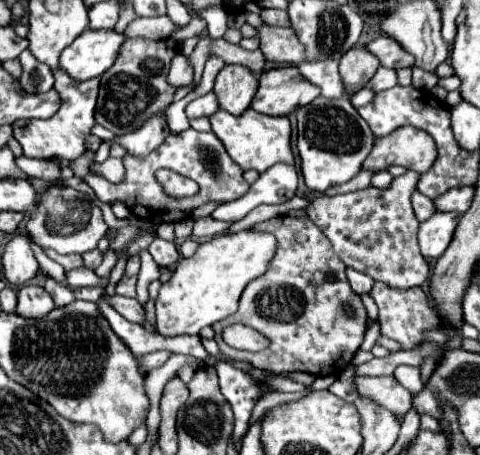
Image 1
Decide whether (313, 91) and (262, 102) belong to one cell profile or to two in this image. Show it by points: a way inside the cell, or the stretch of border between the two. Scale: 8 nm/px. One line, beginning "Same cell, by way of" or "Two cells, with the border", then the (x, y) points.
Same cell, by way of (309, 91)

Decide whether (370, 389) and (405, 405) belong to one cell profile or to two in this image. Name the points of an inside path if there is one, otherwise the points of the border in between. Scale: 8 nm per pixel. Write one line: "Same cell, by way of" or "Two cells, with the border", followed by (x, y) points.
Same cell, by way of (387, 402)

